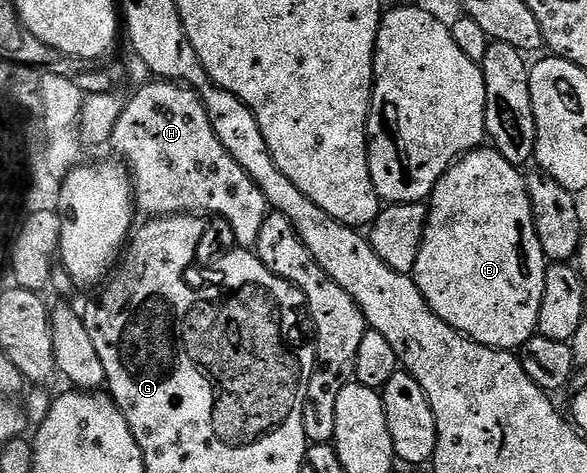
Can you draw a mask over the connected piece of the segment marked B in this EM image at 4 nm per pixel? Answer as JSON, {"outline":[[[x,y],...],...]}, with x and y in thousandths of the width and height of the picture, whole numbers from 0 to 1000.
{"outline":[[[816,313],[787,328],[743,389],[729,421],[714,533],[702,550],[702,586],[736,660],[819,732],[876,744],[918,704],[917,679],[934,630],[934,548],[913,499],[891,362],[859,338],[850,317]]]}

